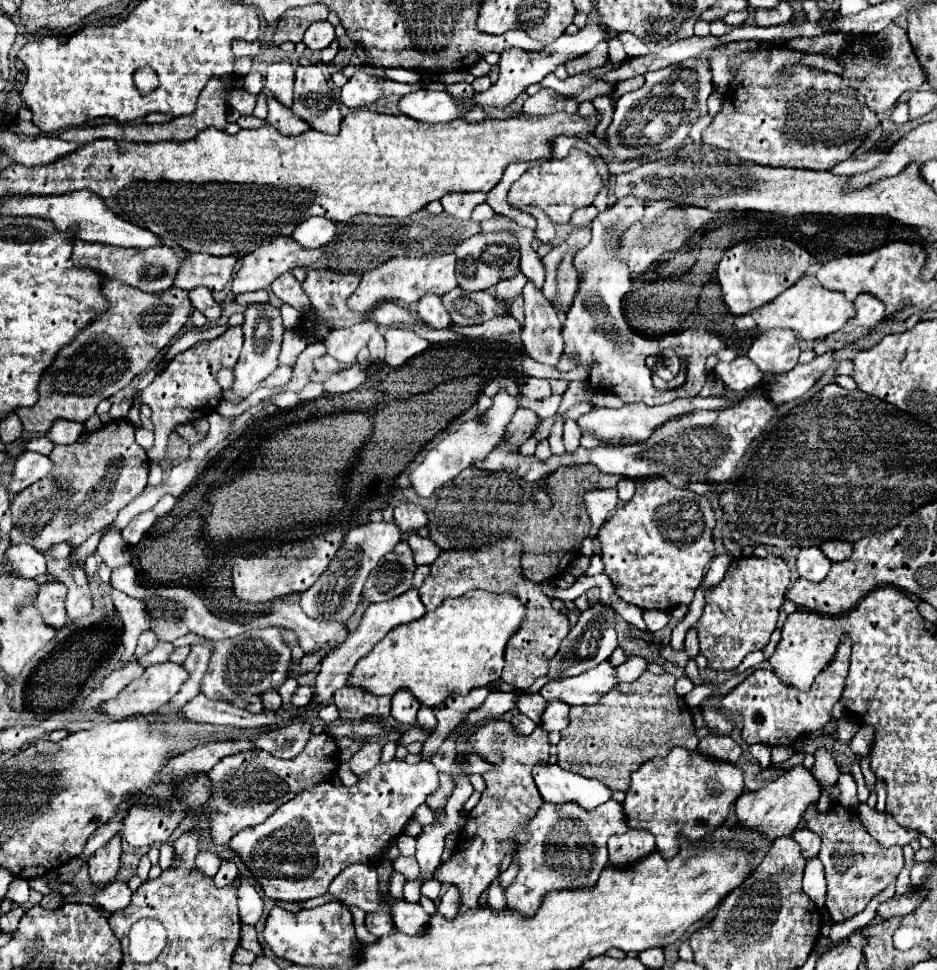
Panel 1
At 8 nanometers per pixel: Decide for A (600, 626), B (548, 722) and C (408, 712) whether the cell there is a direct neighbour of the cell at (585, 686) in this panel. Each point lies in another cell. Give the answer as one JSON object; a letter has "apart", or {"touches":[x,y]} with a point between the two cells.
{"A":{"touches":[579,674]},"B":{"touches":[560,700]},"C":"apart"}

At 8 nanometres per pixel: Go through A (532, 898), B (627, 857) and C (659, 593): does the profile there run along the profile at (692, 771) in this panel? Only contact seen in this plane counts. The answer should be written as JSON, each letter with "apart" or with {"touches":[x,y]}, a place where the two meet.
{"A":{"touches":[625,815]},"B":{"touches":[649,832]},"C":"apart"}

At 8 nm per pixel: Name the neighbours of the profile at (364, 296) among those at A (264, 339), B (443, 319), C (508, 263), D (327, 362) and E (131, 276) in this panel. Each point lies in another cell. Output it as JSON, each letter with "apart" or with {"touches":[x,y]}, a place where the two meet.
{"A":"apart","B":{"touches":[428,293]},"C":{"touches":[455,268]},"D":"apart","E":"apart"}

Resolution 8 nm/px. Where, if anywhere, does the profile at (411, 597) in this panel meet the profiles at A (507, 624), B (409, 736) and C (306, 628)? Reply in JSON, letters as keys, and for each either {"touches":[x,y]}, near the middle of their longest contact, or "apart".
{"A":{"touches":[379,641]},"B":"apart","C":{"touches":[338,644]}}

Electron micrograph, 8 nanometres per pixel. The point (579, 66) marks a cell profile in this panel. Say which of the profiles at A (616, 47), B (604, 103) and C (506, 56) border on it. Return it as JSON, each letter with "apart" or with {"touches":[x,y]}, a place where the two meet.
{"A":{"touches":[608,49]},"B":"apart","C":{"touches":[586,52]}}

